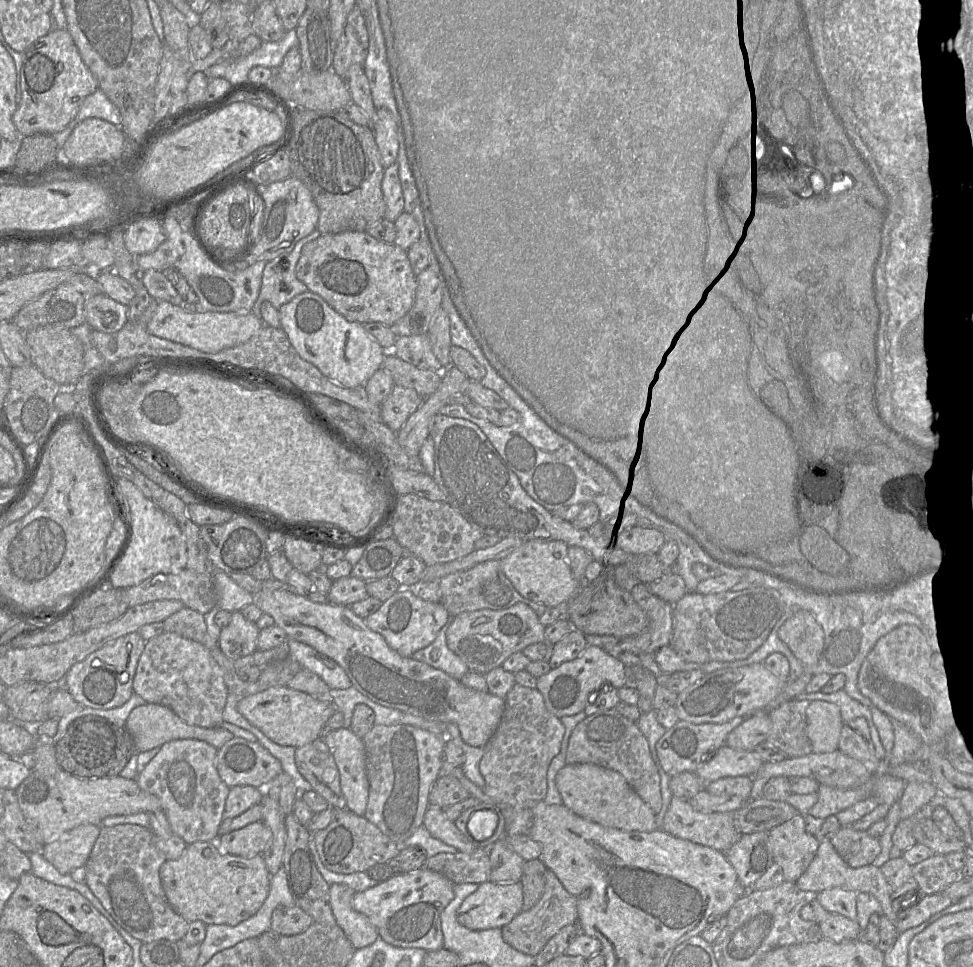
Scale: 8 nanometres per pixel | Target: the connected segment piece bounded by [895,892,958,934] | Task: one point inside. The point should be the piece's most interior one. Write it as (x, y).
(928, 905)

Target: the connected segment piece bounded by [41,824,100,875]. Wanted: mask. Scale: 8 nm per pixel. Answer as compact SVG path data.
M82 824L44 845L42 854L61 874L69 874L84 867L100 832L99 825Z

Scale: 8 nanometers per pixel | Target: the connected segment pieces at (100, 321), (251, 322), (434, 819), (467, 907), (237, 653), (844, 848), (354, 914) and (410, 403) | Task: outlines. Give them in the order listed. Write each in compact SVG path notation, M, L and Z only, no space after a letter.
M101 293L89 298L84 304L86 323L94 330L115 333L128 320L128 305L117 302Z
M158 300L157 308L147 324L147 331L202 352L217 353L248 341L263 325L262 319L252 312L187 312L178 305Z
M429 805L423 825L434 838L455 847L460 852L470 854L480 848L456 827L454 821L451 821L440 807Z
M487 881L464 899L457 910L457 920L470 930L503 928L523 909L521 882Z
M240 611L232 612L229 624L221 629L219 646L223 654L235 661L255 652L260 629Z
M852 825L842 826L830 841L841 858L852 868L873 864L881 852L880 839L872 837L867 831L856 830Z
M344 884L330 886L330 906L336 923L357 950L371 945L379 935L369 918L353 908L355 893Z
M395 385L389 396L380 405L381 420L397 433L421 406L424 399L414 389Z

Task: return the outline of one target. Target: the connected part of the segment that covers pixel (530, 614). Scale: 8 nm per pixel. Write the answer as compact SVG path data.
M516 603L505 609L478 609L465 611L453 618L446 632L448 648L453 651L469 671L486 674L494 668L500 667L502 663L514 652L522 651L528 645L541 642L545 639L545 626L540 623L539 616L526 604Z

